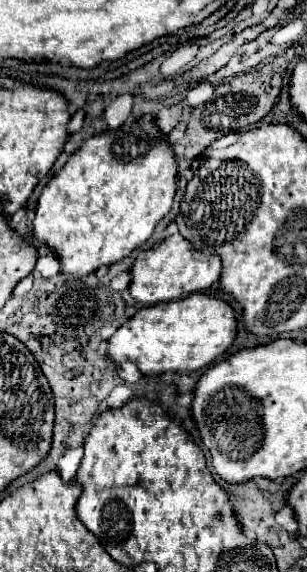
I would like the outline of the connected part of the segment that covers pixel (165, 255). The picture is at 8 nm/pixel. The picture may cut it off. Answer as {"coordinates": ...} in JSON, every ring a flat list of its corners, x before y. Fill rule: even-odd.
{"coordinates":[[173,234,167,240,163,240,159,246,153,246,145,252,137,254,137,260,131,268,133,280,129,284,129,292,135,300,141,304,159,304,159,302,169,302,177,298,185,298,191,292,201,292,207,290,211,284,215,284,221,278,221,258,215,254,201,254,201,250,193,250,181,234]]}

